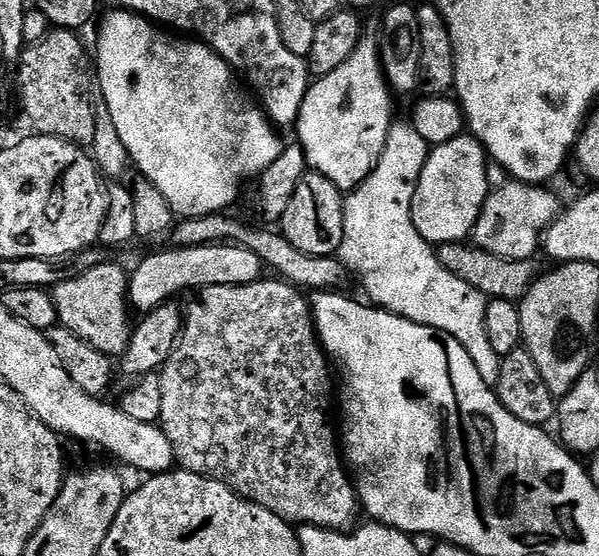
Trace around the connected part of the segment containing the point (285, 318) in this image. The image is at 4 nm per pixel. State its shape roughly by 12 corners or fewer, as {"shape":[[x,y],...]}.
{"shape":[[281,278],[212,286],[160,370],[183,472],[355,527],[331,361]]}

